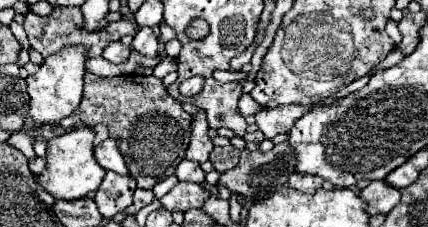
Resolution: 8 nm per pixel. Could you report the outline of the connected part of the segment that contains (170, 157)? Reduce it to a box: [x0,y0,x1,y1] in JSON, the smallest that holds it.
[61,72,193,190]

